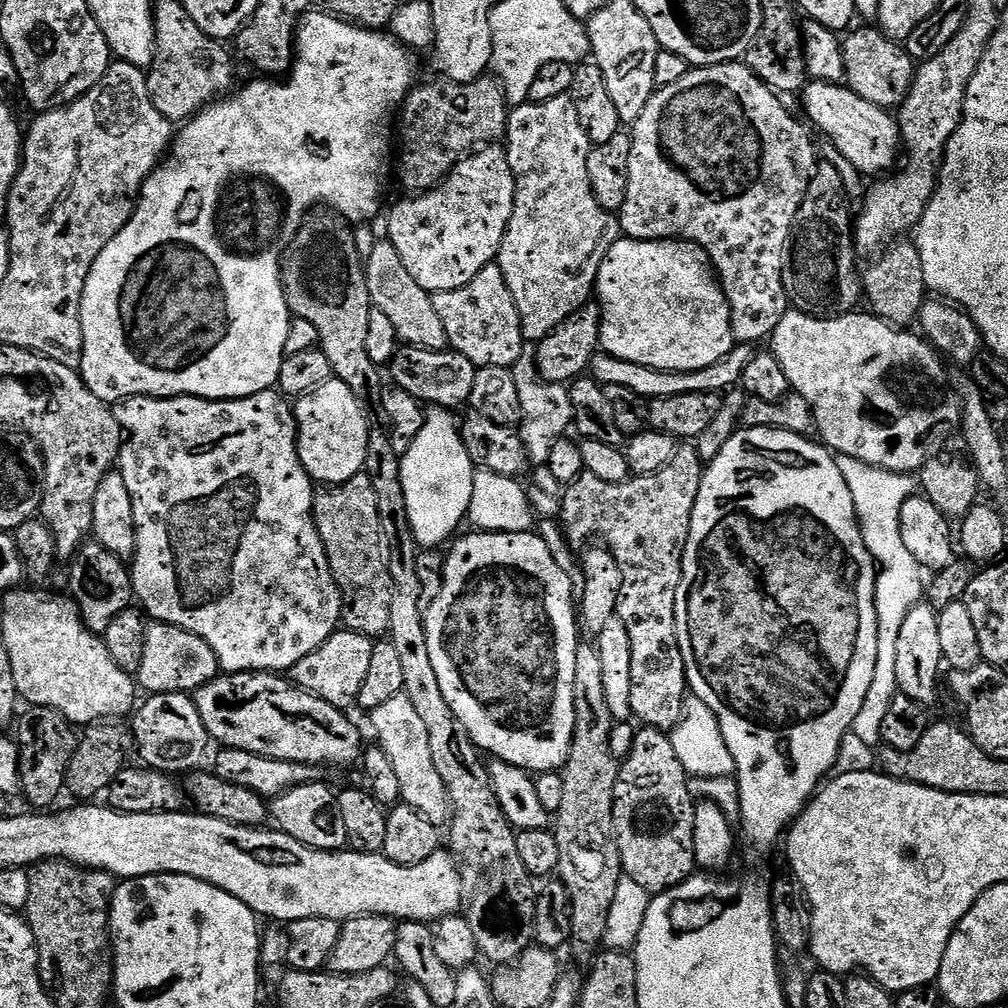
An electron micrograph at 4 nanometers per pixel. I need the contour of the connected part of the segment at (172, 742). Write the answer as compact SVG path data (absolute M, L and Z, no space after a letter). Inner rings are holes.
M157 692L147 699L135 709L130 723L135 751L137 748L144 759L141 761L149 768L169 774L188 774L199 769L208 752L210 737L206 726L202 726L195 699L187 692Z

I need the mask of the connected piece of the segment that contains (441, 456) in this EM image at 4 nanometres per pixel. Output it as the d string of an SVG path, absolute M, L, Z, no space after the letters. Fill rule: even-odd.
M429 407L424 413L424 425L422 430L418 430L418 438L414 438L410 450L406 450L406 454L400 458L402 494L406 494L406 514L410 518L410 530L421 549L439 549L443 540L453 539L452 531L460 523L465 523L474 489L477 469L466 450L464 439L460 437L457 417L452 416L455 415L449 409Z

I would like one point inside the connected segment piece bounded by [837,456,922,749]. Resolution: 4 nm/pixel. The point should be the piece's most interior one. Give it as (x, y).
(879, 494)

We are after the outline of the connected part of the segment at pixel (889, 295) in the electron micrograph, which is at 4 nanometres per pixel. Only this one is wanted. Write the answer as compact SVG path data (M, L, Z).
M897 242L885 252L888 253L877 264L870 265L868 272L866 268L863 273L863 299L872 315L882 317L888 324L908 326L911 320L913 323L919 317L929 295L926 278L922 274L922 254L912 242Z

